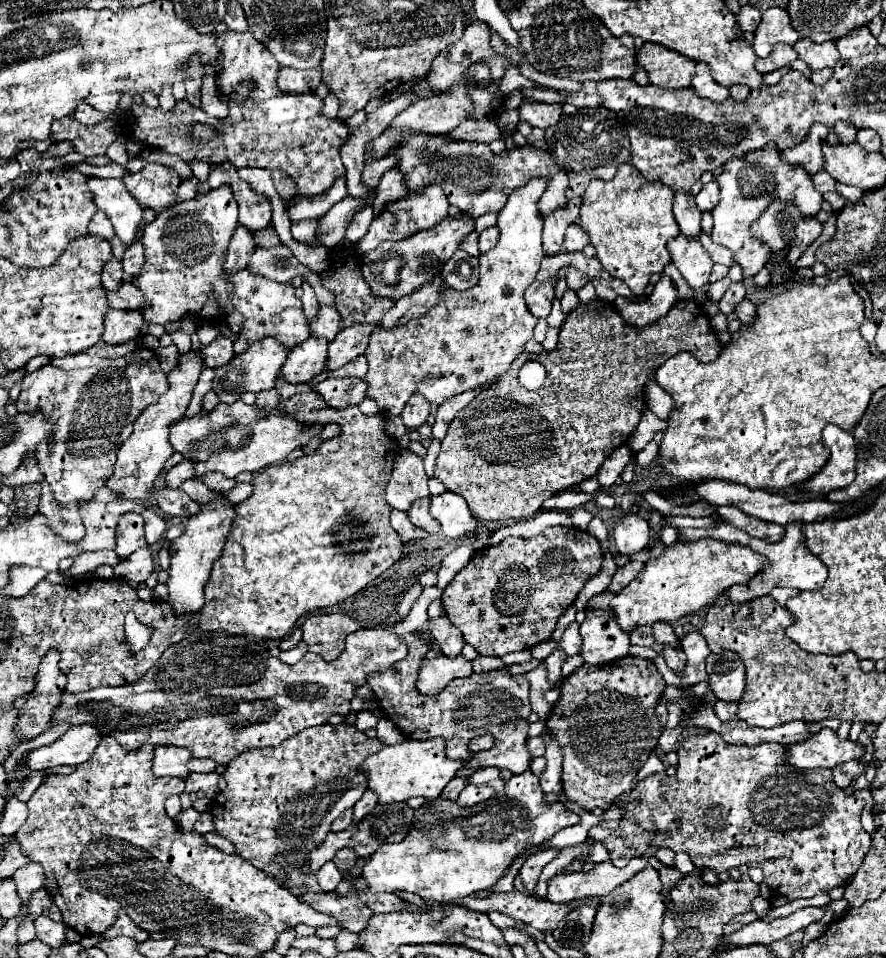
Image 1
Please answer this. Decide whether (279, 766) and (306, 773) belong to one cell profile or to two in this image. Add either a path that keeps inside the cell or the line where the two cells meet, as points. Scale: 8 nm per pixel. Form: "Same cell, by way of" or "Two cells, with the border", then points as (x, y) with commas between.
Same cell, by way of (300, 778)

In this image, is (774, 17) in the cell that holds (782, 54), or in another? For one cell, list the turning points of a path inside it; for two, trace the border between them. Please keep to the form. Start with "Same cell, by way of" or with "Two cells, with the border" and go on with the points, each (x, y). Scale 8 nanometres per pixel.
Two cells, with the border (758, 58), (768, 58), (771, 55), (771, 52), (773, 51), (773, 48), (776, 44), (783, 43), (792, 46)

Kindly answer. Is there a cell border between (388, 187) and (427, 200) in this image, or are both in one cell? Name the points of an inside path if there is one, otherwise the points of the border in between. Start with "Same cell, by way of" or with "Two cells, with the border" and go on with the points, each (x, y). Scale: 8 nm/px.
Two cells, with the border (376, 217), (383, 211), (383, 208), (390, 201), (395, 201), (404, 198), (408, 193)

